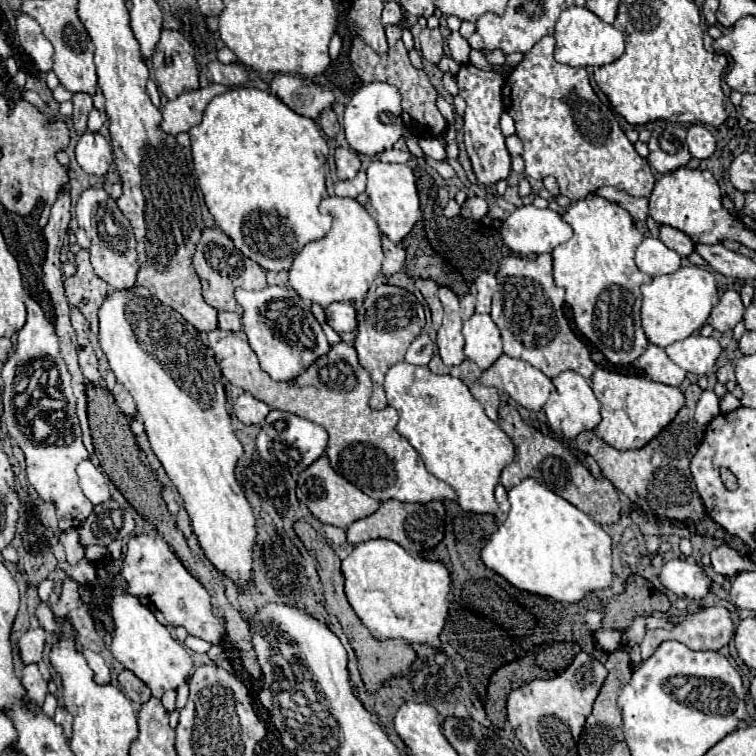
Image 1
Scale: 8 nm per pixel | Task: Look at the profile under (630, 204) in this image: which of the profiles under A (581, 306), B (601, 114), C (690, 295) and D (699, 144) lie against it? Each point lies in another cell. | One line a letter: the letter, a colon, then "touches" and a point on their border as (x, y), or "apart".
A: touches (617, 204)
B: touches (620, 189)
C: apart
D: apart

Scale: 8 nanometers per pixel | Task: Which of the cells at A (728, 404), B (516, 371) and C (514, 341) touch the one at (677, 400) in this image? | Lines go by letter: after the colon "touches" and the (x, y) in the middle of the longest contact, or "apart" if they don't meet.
A: apart
B: apart
C: touches (594, 372)

